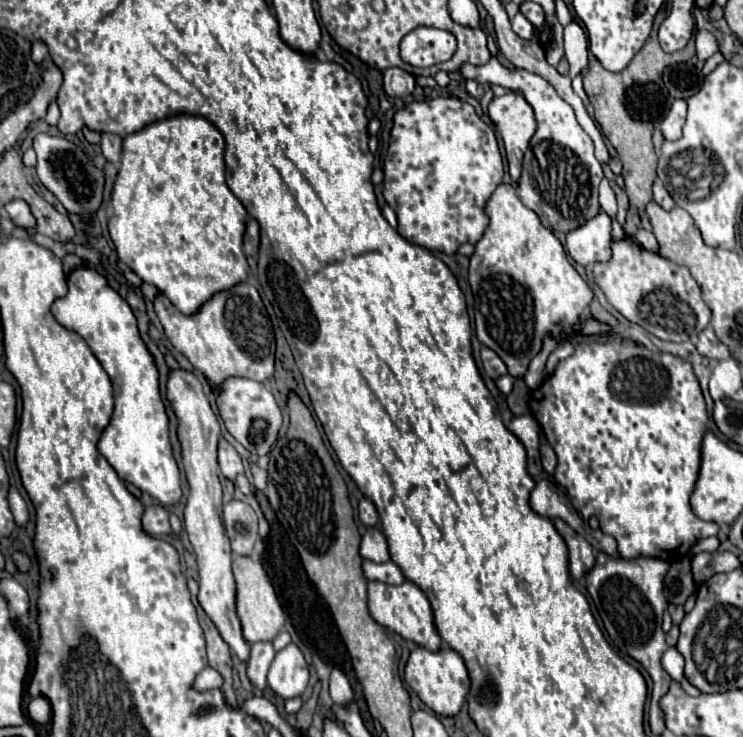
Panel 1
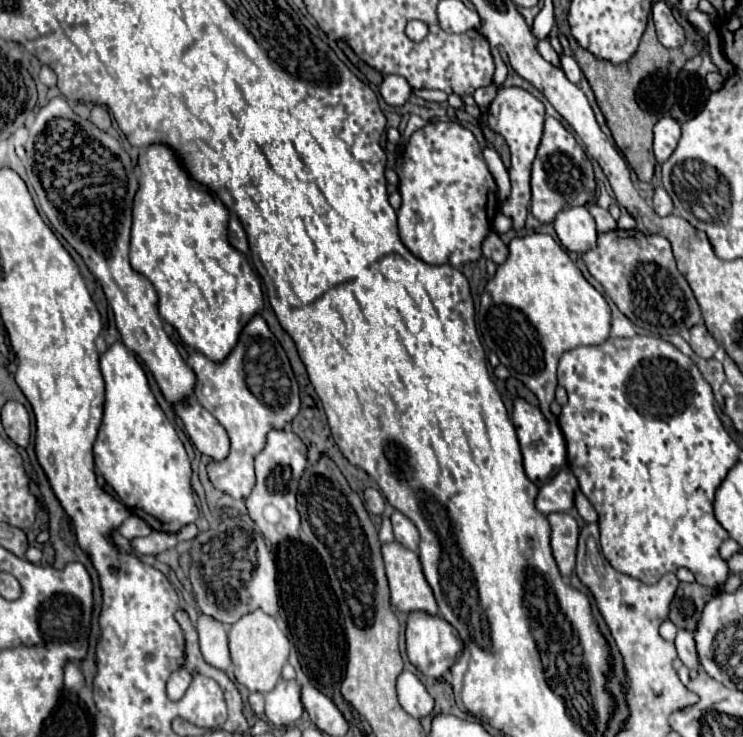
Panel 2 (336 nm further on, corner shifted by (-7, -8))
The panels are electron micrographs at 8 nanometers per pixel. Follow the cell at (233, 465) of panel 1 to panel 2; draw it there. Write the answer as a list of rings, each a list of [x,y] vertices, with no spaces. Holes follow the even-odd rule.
[[[195,398],[189,400],[189,406],[177,404],[175,412],[183,420],[191,442],[201,454],[211,456],[215,462],[229,456],[231,442],[225,428]]]

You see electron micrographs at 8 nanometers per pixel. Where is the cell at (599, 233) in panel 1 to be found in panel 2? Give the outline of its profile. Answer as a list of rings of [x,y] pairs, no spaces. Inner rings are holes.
[[[585,206],[561,210],[553,222],[561,244],[575,254],[585,254],[597,246],[595,220]]]

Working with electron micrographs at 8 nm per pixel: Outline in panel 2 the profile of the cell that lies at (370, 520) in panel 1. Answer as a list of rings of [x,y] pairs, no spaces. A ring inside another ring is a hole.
[[[367,488],[365,490],[365,506],[367,506],[369,514],[383,514],[383,510],[385,510],[383,494],[375,488]]]

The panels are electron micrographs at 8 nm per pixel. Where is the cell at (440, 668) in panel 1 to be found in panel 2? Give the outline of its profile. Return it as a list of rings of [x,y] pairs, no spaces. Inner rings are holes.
[[[411,612],[407,620],[407,658],[409,662],[427,678],[445,678],[445,674],[451,670],[451,666],[461,656],[463,644],[457,638],[457,632],[453,626],[449,626],[441,616],[429,616],[425,612]]]

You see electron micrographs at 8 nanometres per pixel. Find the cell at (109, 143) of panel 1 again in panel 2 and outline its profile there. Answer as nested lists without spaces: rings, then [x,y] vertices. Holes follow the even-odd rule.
[[[93,106],[91,110],[91,122],[99,128],[99,130],[107,130],[111,126],[111,116],[107,112],[107,108],[103,106]]]

